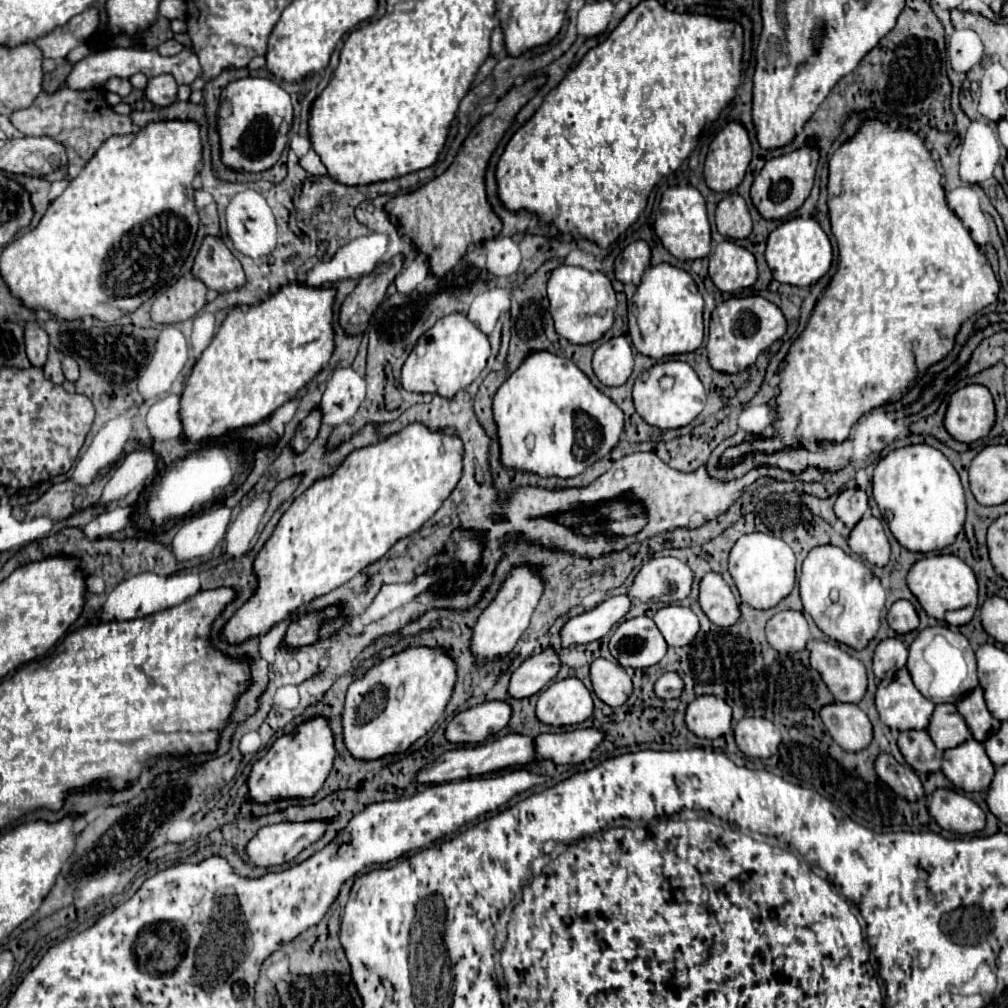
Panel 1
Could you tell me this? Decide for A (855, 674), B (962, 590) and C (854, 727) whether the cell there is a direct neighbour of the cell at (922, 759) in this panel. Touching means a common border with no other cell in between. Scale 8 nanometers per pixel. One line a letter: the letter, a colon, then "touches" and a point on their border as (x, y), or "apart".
A: apart
B: apart
C: apart

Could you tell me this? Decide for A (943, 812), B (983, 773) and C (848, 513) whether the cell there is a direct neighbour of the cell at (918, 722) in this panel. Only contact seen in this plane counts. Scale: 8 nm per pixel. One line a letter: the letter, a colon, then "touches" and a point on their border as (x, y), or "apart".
A: apart
B: apart
C: apart

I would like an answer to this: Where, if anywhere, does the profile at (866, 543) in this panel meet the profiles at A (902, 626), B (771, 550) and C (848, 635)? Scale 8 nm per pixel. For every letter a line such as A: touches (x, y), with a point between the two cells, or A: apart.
A: apart
B: apart
C: touches (860, 558)

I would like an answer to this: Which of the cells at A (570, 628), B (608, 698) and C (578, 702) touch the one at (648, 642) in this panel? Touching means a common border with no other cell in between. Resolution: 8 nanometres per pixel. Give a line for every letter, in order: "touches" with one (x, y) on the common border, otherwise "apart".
A: touches (615, 625)
B: touches (619, 663)
C: apart

